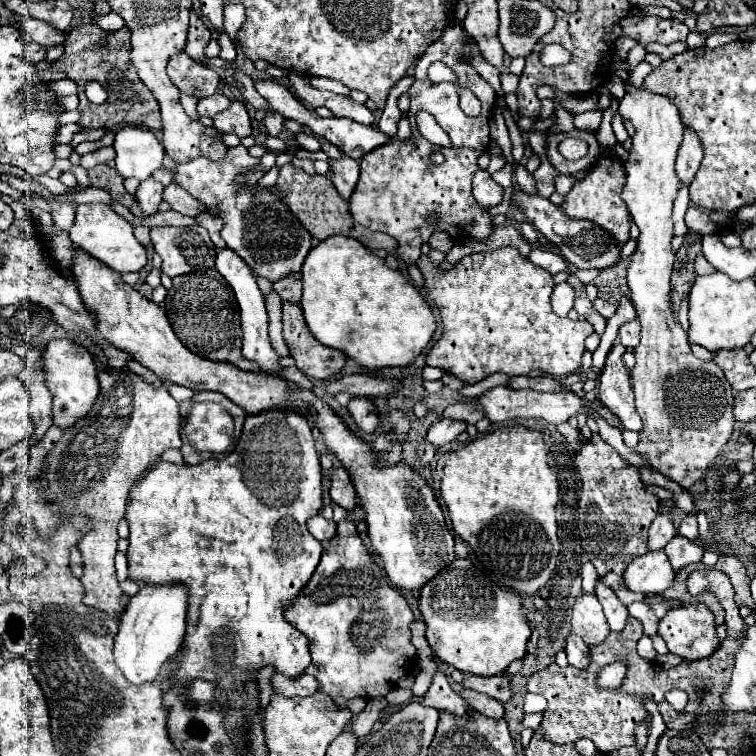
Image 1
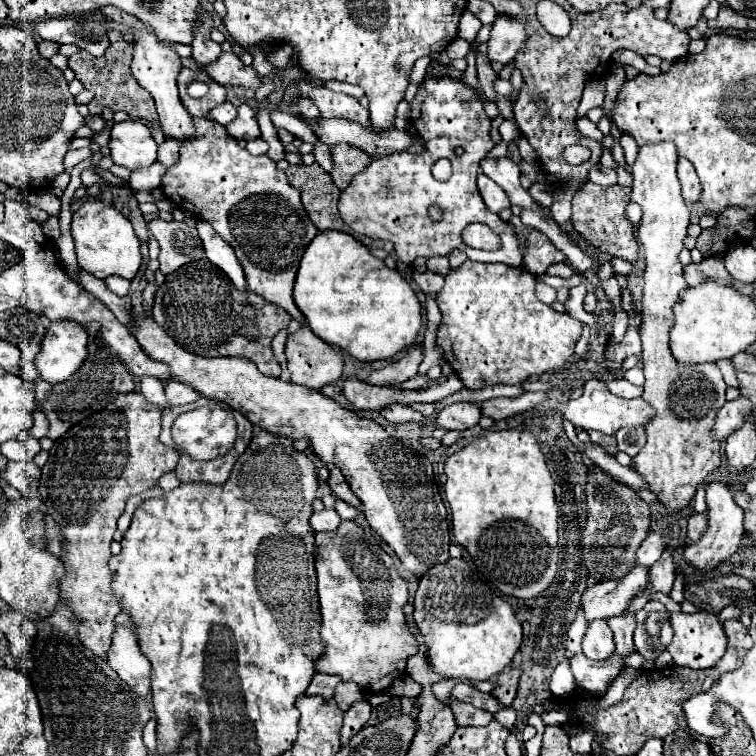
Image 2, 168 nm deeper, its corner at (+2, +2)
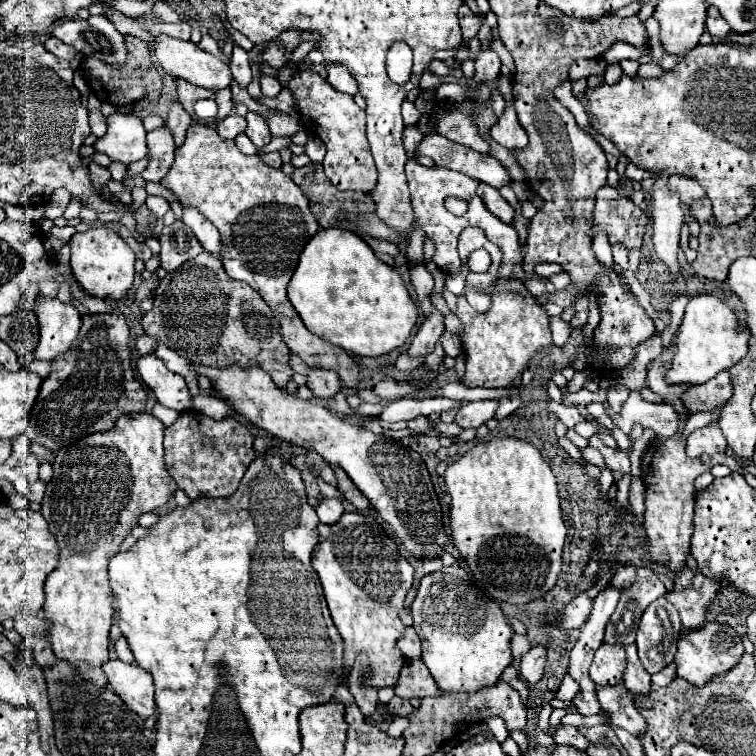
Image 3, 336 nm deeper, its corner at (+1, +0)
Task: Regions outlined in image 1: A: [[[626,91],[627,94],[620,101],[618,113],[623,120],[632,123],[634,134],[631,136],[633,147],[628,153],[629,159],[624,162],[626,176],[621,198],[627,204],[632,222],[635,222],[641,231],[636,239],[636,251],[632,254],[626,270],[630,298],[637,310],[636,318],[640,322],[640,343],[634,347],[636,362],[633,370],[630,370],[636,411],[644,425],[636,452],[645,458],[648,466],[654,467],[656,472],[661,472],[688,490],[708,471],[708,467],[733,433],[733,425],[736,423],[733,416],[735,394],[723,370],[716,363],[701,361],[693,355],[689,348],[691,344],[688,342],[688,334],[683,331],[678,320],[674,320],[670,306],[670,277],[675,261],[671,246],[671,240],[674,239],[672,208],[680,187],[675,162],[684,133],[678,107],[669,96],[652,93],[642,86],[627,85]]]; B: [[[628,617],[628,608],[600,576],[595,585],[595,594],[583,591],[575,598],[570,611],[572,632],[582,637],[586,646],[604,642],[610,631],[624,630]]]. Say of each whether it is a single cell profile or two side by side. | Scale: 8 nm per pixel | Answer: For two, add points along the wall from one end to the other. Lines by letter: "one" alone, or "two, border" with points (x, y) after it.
A: one
B: two, border (593, 594), (601, 606), (605, 622), (610, 630)

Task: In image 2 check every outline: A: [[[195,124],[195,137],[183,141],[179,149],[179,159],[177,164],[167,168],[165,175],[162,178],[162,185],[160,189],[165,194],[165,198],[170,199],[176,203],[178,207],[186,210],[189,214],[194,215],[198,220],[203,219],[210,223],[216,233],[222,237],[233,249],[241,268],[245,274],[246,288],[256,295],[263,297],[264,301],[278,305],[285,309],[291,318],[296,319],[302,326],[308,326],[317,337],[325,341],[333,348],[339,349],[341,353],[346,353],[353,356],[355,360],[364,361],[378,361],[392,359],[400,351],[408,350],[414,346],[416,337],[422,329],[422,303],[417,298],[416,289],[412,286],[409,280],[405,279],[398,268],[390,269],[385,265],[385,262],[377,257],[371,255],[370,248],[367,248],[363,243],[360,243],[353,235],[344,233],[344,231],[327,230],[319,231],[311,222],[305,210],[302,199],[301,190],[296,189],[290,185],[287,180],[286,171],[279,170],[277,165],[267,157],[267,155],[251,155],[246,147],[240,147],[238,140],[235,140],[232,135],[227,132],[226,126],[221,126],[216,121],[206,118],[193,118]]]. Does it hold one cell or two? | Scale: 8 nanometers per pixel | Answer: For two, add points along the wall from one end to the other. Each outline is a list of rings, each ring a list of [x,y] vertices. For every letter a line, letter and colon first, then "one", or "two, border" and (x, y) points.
A: two, border (319, 231), (302, 253), (292, 286), (292, 298), (306, 325)

